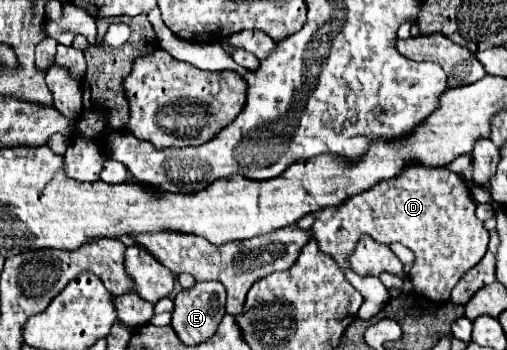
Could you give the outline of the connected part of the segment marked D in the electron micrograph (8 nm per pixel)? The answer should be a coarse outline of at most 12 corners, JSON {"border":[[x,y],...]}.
{"border":[[409,166],[315,212],[313,240],[363,296],[349,270],[361,234],[415,252],[415,290],[447,302],[487,252],[489,232],[459,174]]}

